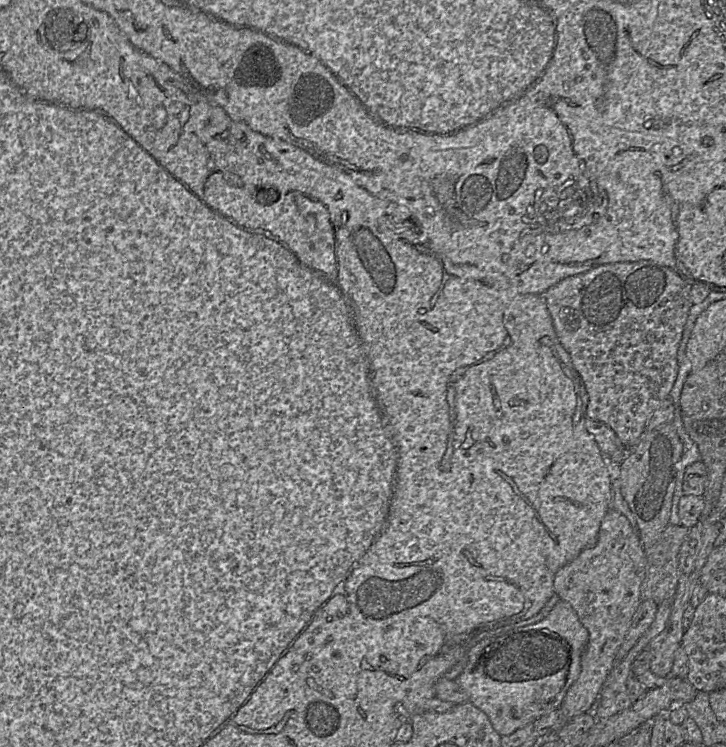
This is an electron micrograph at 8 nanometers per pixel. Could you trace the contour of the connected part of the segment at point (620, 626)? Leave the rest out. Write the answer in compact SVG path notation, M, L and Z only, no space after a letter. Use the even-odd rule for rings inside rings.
M610 508L605 514L598 533L598 540L592 547L584 549L575 559L561 567L555 574L554 593L561 600L571 604L582 625L588 630L589 639L581 656L581 671L566 692L558 710L561 727L575 716L590 712L593 703L607 676L615 666L615 657L629 630L633 616L641 603L641 586L647 570L647 556L641 544L637 529L633 528L626 516Z

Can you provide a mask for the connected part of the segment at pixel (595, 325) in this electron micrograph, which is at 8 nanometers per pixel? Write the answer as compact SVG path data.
M635 261L601 265L587 272L563 279L543 294L557 337L570 355L573 367L582 379L587 391L589 401L586 408L586 417L608 425L627 448L631 448L636 444L642 433L646 430L647 422L654 411L661 406L663 401L670 399L669 394L678 373L678 349L688 319L689 310L693 305L689 300L690 289L691 285L686 283L672 269L656 265L649 261Z

